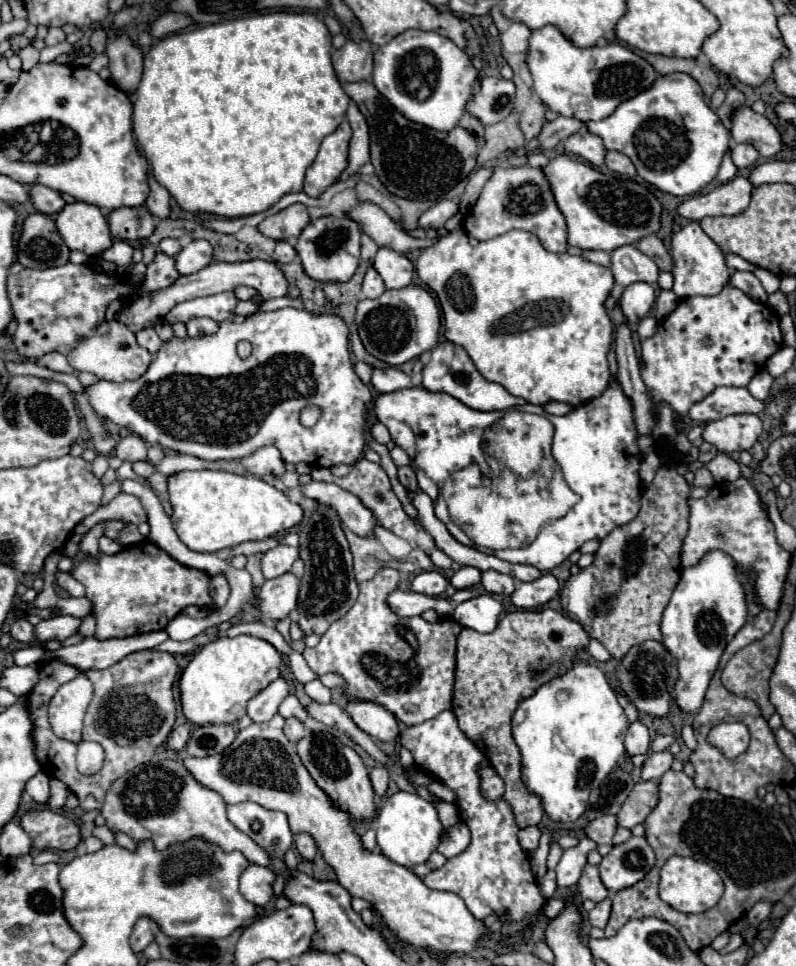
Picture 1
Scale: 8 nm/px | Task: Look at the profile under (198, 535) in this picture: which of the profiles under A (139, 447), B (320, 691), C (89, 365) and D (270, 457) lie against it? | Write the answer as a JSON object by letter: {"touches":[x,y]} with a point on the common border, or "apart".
{"A":"apart","B":"apart","C":"apart","D":{"touches":[258,476]}}

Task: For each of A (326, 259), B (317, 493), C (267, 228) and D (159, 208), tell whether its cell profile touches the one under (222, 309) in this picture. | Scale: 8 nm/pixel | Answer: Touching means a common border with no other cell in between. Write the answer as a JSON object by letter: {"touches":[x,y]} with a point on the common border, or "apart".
{"A":"apart","B":"apart","C":"apart","D":"apart"}

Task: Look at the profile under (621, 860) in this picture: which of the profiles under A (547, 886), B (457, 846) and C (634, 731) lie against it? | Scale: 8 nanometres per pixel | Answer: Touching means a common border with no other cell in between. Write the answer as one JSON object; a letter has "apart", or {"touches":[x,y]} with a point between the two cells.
{"A":"apart","B":"apart","C":"apart"}

